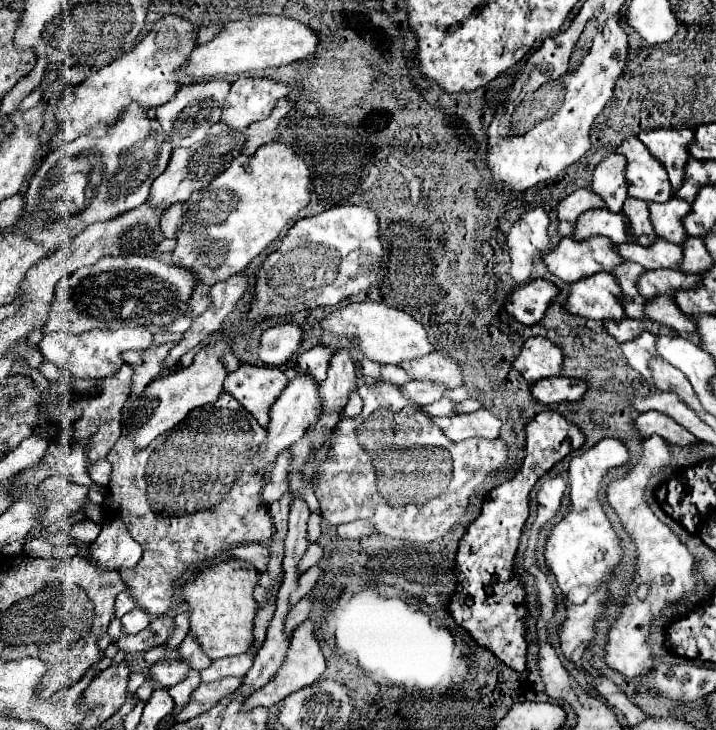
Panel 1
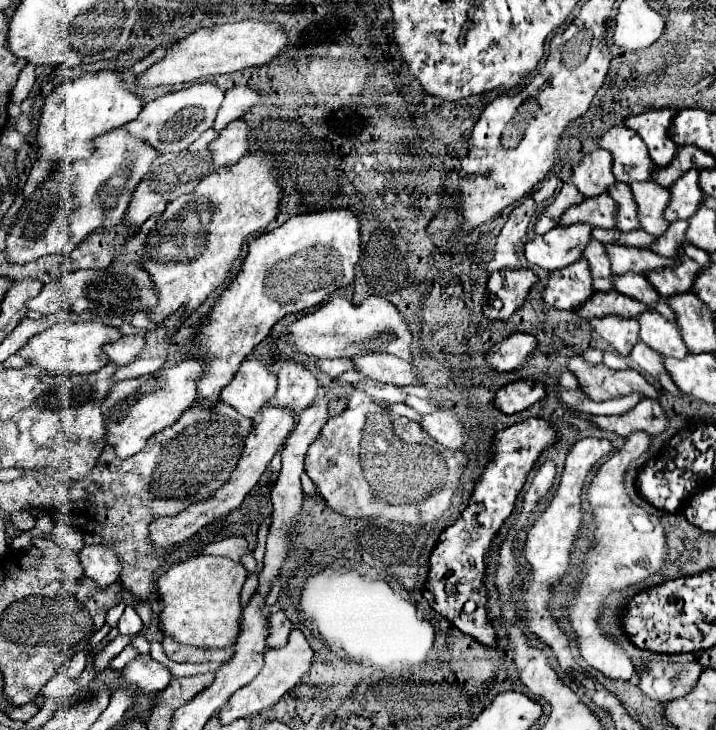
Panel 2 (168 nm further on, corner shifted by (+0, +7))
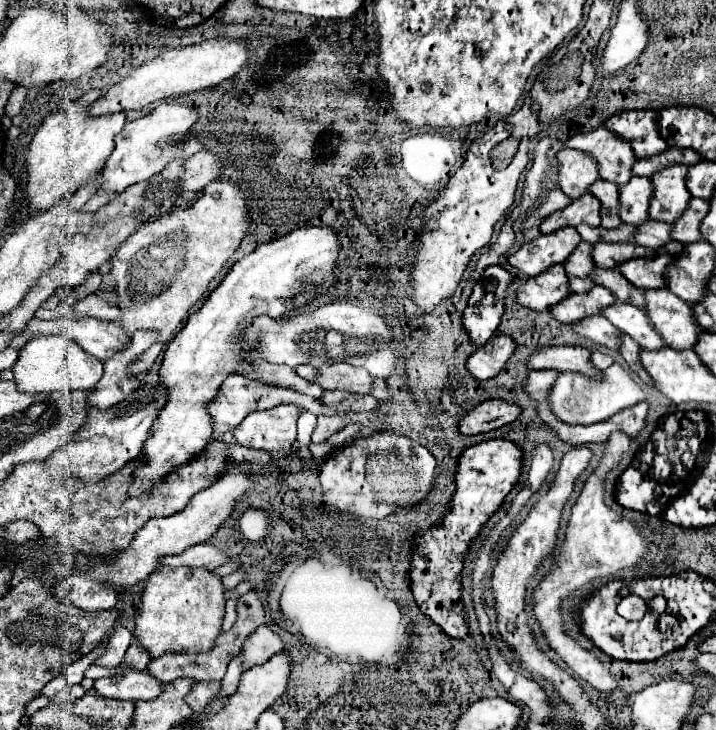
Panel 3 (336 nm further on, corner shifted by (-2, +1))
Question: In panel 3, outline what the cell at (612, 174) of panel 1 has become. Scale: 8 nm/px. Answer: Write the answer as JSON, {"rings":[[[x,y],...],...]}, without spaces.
{"rings":[[[563,148],[557,154],[561,164],[559,168],[559,186],[569,198],[577,198],[589,192],[589,186],[599,180],[597,160],[593,160],[585,152],[577,152],[571,148]]]}

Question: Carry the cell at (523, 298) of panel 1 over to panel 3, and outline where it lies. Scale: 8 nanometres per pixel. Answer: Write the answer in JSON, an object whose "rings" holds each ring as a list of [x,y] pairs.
{"rings":[[[489,266],[473,286],[473,294],[463,312],[463,326],[473,344],[483,346],[493,338],[505,314],[505,296],[511,284],[511,272],[501,266]]]}

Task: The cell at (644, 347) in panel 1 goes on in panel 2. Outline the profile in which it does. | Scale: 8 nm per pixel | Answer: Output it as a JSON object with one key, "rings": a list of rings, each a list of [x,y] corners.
{"rings":[[[603,316],[603,318],[591,318],[589,324],[621,356],[629,356],[631,346],[635,346],[635,342],[639,340],[639,324],[633,318]]]}

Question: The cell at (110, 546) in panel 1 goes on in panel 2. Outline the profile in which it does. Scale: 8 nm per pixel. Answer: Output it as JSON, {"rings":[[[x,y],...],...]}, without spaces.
{"rings":[[[85,546],[79,552],[79,562],[83,566],[83,574],[91,578],[99,588],[107,588],[119,580],[121,562],[111,548],[101,546]]]}

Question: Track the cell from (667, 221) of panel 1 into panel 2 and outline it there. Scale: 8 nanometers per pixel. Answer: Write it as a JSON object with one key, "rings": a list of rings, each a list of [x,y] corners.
{"rings":[[[653,180],[631,182],[631,192],[637,202],[637,218],[645,232],[657,236],[667,230],[667,222],[663,218],[663,206],[667,206],[667,198],[671,196],[667,188],[659,186]]]}

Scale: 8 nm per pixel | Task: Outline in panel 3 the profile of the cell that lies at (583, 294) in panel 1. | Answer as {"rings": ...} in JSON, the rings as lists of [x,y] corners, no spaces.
{"rings":[[[555,264],[539,276],[529,278],[527,284],[521,286],[517,302],[531,310],[549,310],[553,304],[559,304],[569,296],[569,276],[561,264]]]}

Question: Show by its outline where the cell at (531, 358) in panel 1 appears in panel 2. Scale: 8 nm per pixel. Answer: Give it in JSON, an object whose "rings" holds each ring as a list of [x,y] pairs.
{"rings":[[[515,332],[505,340],[501,340],[499,344],[491,346],[485,352],[485,360],[493,370],[509,372],[519,368],[523,364],[523,358],[527,358],[531,350],[535,350],[535,338],[531,334]]]}

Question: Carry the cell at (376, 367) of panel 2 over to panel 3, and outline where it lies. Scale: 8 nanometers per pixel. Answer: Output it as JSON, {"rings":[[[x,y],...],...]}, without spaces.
{"rings":[[[347,362],[331,364],[319,368],[319,376],[315,380],[325,390],[349,390],[349,392],[371,392],[375,376],[367,374],[363,368],[353,368]]]}

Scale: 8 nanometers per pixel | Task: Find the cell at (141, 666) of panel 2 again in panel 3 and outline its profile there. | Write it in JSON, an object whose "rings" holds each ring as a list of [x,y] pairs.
{"rings":[[[129,668],[121,676],[95,680],[93,688],[97,690],[97,694],[105,698],[137,702],[137,700],[155,700],[161,694],[163,684],[157,682],[157,678],[149,670]]]}

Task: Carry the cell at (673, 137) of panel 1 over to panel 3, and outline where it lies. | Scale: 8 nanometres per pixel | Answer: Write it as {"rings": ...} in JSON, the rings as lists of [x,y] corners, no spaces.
{"rings":[[[629,110],[615,114],[605,122],[605,128],[631,142],[637,158],[649,158],[667,148],[667,142],[659,134],[659,114],[655,110]]]}

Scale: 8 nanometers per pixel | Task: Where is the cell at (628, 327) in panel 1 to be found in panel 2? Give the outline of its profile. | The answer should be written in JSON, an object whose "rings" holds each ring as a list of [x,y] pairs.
{"rings":[[[609,290],[609,292],[595,292],[583,306],[577,306],[573,312],[579,318],[589,320],[589,318],[601,318],[607,314],[635,318],[635,314],[641,314],[643,310],[647,310],[645,304],[641,304],[617,290]]]}

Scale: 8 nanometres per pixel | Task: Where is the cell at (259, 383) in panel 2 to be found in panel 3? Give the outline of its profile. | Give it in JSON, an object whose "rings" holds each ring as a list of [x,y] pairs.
{"rings":[[[231,374],[231,376],[227,376],[227,380],[223,382],[223,386],[219,390],[219,396],[209,404],[209,412],[213,416],[215,430],[221,430],[221,428],[237,428],[237,424],[241,424],[241,420],[245,420],[245,416],[249,412],[267,410],[267,408],[273,408],[273,406],[279,406],[279,404],[285,404],[285,402],[299,404],[299,406],[303,406],[305,410],[309,410],[309,412],[317,416],[332,416],[337,414],[342,418],[346,418],[352,414],[352,412],[335,412],[332,408],[321,403],[317,398],[313,398],[313,396],[305,396],[305,394],[299,394],[299,392],[293,392],[293,390],[287,390],[287,388],[279,388],[279,386],[269,386],[265,382],[251,380],[251,378],[243,376],[243,374]]]}

